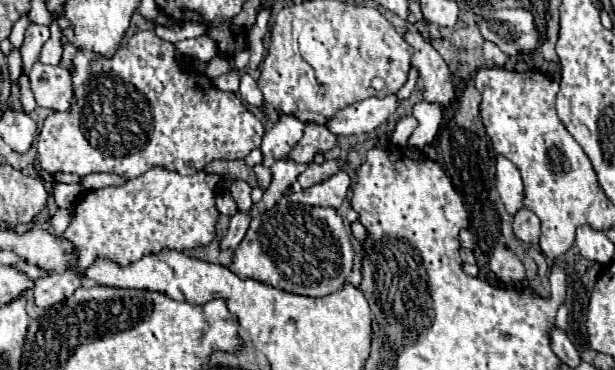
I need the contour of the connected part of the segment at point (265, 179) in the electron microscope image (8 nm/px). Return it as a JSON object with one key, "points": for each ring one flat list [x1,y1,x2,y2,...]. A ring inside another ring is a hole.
{"points":[[256,164,256,166,254,166,254,172,256,172,256,176,258,176,258,186,264,190,264,188,268,186,268,182,270,182,270,176,272,176,270,166,268,166,268,164]]}

